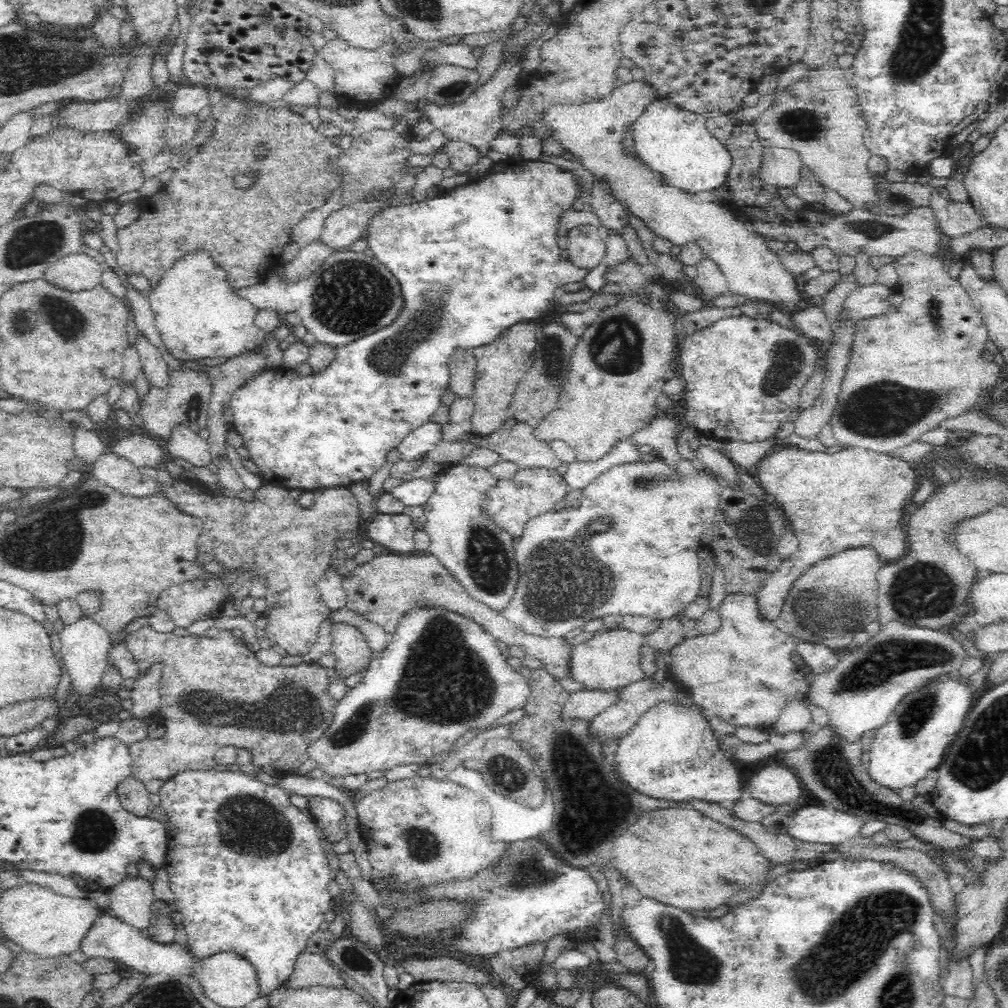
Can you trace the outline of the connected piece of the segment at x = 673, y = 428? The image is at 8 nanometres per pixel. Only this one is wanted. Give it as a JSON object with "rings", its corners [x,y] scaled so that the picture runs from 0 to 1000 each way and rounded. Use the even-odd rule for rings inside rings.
{"rings":[[[655,410],[637,427],[623,433],[622,437],[631,440],[642,440],[649,444],[649,449],[657,448],[657,452],[661,454],[669,444],[669,438],[673,431],[671,428],[673,428],[671,418]]]}

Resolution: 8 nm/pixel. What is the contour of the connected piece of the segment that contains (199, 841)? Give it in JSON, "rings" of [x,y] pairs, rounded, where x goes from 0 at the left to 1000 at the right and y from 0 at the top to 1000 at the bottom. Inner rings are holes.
{"rings":[[[185,764],[178,766],[165,774],[158,785],[160,801],[167,810],[166,847],[164,851],[165,865],[168,869],[169,881],[173,885],[172,901],[181,907],[182,919],[187,928],[188,942],[194,952],[206,950],[218,944],[230,944],[245,951],[255,965],[255,979],[257,989],[266,989],[269,983],[282,977],[290,967],[292,958],[300,944],[303,944],[307,929],[315,924],[317,917],[322,915],[322,907],[326,903],[329,889],[325,884],[325,876],[329,865],[325,860],[323,845],[319,842],[320,832],[318,824],[310,811],[304,805],[298,805],[288,796],[288,786],[284,785],[278,777],[262,777],[254,770],[247,771],[240,765],[212,765]]]}

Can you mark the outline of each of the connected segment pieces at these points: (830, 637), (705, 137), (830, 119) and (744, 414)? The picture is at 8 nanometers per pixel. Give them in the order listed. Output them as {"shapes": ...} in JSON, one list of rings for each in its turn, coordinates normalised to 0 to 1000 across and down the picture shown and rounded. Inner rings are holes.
{"shapes":[[[[863,542],[839,545],[810,557],[800,567],[790,572],[769,620],[786,633],[816,639],[830,647],[841,643],[845,640],[849,627],[857,625],[859,620],[870,615],[870,567],[878,560]]],[[[652,97],[643,104],[626,128],[633,158],[639,161],[645,169],[652,170],[658,183],[674,187],[689,196],[704,195],[708,188],[718,185],[722,171],[726,167],[726,154],[720,147],[720,143],[710,138],[702,130],[700,127],[701,118],[696,114],[690,114],[671,106],[661,98]]],[[[830,60],[800,71],[794,79],[769,93],[767,102],[749,119],[748,127],[758,147],[790,149],[797,165],[802,166],[813,181],[843,197],[849,206],[859,206],[870,197],[871,177],[860,167],[865,155],[856,142],[860,123],[850,100],[850,91],[840,84],[837,72]]],[[[736,311],[735,313],[724,313],[694,326],[687,333],[682,333],[675,339],[675,361],[677,361],[677,373],[679,380],[679,413],[675,415],[676,425],[687,425],[701,434],[708,434],[710,438],[736,438],[736,438],[756,438],[764,433],[768,433],[775,426],[778,419],[782,419],[784,409],[793,404],[794,391],[798,380],[807,372],[809,365],[814,358],[813,350],[810,344],[806,343],[804,337],[794,331],[788,324],[779,325],[769,320],[764,315],[745,314]]]]}

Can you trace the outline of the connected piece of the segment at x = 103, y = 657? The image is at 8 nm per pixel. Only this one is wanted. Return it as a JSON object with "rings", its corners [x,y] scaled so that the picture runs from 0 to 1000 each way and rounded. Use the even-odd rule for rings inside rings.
{"rings":[[[82,612],[70,620],[63,621],[63,624],[59,628],[59,635],[62,638],[62,657],[63,657],[67,671],[70,673],[72,688],[74,690],[93,688],[95,683],[100,680],[107,660],[107,649],[110,644],[107,628],[92,615]]]}

